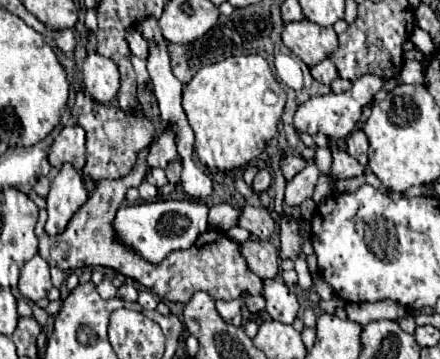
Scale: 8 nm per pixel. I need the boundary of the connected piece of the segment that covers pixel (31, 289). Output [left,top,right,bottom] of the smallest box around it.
[19,254,53,302]

